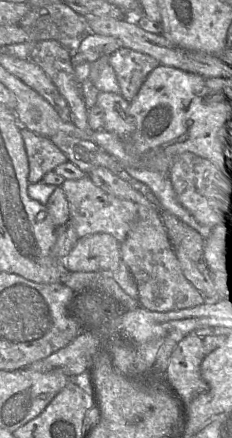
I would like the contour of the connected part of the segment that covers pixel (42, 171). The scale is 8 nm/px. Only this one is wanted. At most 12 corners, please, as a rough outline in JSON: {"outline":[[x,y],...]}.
{"outline":[[20,129],[29,183],[68,161],[48,137]]}

